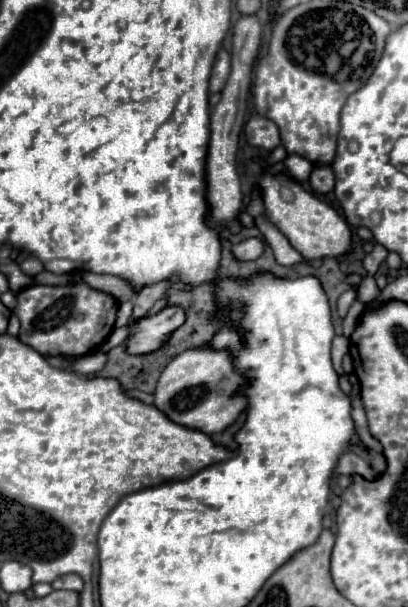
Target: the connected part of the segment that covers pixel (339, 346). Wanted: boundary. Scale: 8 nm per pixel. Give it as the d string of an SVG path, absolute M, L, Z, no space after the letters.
M335 336L332 341L331 356L333 367L338 374L345 374L342 368L342 358L349 352L350 341L344 336Z

